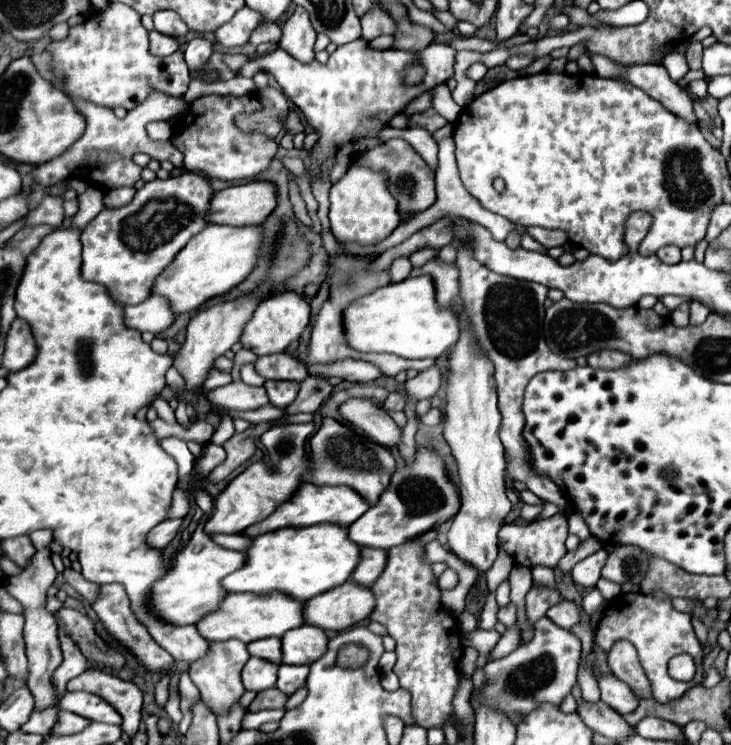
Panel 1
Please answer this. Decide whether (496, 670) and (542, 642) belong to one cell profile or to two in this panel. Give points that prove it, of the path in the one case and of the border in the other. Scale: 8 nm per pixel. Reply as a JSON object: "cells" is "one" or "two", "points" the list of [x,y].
{"cells":"one","points":[[521,658]]}

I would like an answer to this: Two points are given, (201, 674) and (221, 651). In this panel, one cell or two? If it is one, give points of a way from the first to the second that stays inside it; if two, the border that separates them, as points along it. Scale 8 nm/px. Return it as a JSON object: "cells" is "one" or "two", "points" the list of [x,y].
{"cells":"one","points":[[212,663]]}

